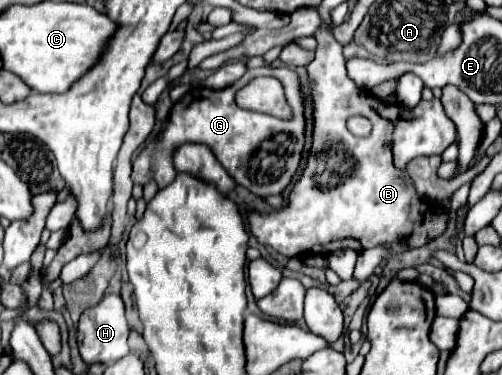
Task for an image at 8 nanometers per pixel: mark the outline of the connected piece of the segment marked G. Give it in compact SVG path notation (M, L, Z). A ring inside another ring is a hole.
M260 67L260 69L248 69L236 83L220 91L206 87L190 89L178 103L174 103L164 129L132 161L132 181L144 187L154 179L158 189L170 185L178 175L172 163L172 155L174 149L178 149L184 143L208 145L214 157L220 161L220 165L234 177L234 181L250 189L254 195L266 197L266 195L282 193L282 189L290 183L300 163L300 153L304 147L304 115L302 115L302 95L300 95L298 75L288 67L280 67L280 69ZM260 75L270 75L280 79L286 101L292 107L290 121L280 121L272 115L264 115L256 111L244 111L236 105L234 101L236 91Z

